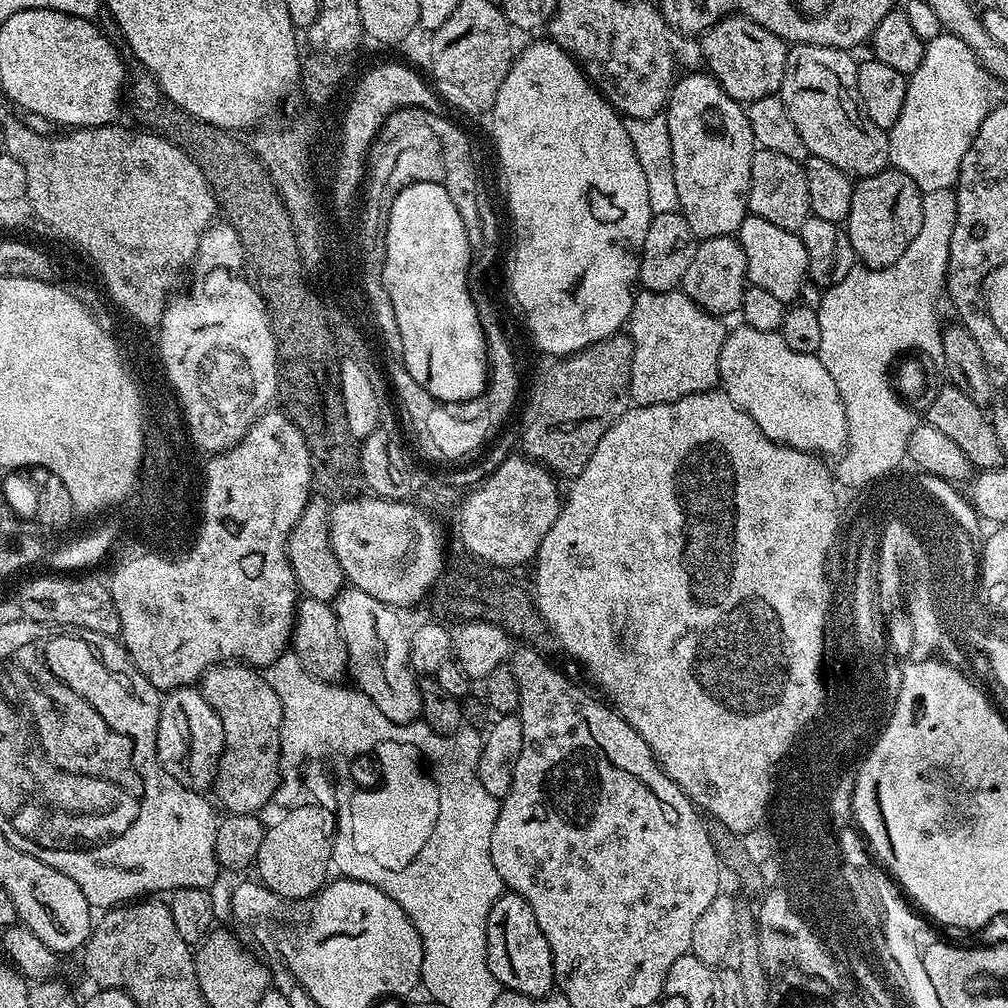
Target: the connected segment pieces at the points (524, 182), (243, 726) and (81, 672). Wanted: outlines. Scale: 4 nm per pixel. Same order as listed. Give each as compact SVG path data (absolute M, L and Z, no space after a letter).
M551 38L540 40L529 48L519 49L513 59L506 78L499 84L498 98L490 113L492 136L496 139L496 156L504 171L504 184L508 187L508 212L512 215L512 228L516 231L516 249L512 252L512 273L508 284L518 307L524 311L524 320L532 331L532 340L545 352L548 358L563 358L580 352L594 342L602 342L607 336L617 335L627 325L628 315L632 313L634 291L640 275L640 247L644 245L646 230L650 226L653 213L650 208L649 191L641 163L626 134L626 126L619 112L601 96L596 85L584 75L583 67L575 56L559 48Z
M221 662L215 668L208 669L198 684L200 693L210 702L210 706L218 714L222 722L224 735L224 753L220 756L220 764L216 767L214 781L215 799L220 799L219 807L225 813L247 812L256 814L269 803L273 803L276 787L280 785L280 727L282 726L282 702L278 694L274 694L274 686L270 686L267 675L257 669L249 668L243 662Z
M58 632L42 646L42 655L47 668L64 685L74 690L90 705L94 706L102 720L112 729L128 736L134 746L134 770L143 780L156 780L156 776L148 776L152 768L159 768L161 760L157 752L157 726L160 717L160 702L162 699L159 689L152 685L143 685L138 699L134 699L120 679L116 678L109 668L98 660L91 646L81 635L72 632Z

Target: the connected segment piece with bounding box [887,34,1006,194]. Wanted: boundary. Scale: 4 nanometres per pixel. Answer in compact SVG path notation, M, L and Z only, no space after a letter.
M947 34L938 35L925 43L922 62L918 70L910 73L907 82L902 114L898 114L898 122L894 122L894 126L887 129L888 163L902 174L910 174L910 178L914 178L914 182L920 187L921 193L952 188L960 173L962 158L966 158L966 150L970 150L970 142L974 142L982 122L992 113L992 109L1005 99L1005 85L986 71L976 57L976 51L966 46L962 38Z

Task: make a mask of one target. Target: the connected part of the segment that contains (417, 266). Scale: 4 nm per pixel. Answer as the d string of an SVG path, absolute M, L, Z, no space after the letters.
M443 183L407 184L387 205L386 223L382 228L384 285L390 306L394 306L394 318L398 318L399 351L404 352L402 361L418 386L448 406L459 406L483 395L489 375L483 328L479 324L473 293L468 293L472 262L468 237L466 226L462 226L462 218L458 215L458 206L450 202L450 194Z

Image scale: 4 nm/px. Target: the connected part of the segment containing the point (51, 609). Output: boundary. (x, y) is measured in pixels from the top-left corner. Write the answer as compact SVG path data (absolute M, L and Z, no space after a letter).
M72 574L48 575L52 576L36 576L21 586L18 603L23 619L33 625L57 624L56 628L60 630L85 628L100 636L119 637L118 610L114 606L111 587L105 581L103 584L98 577L92 576L96 574L84 574L79 578Z

